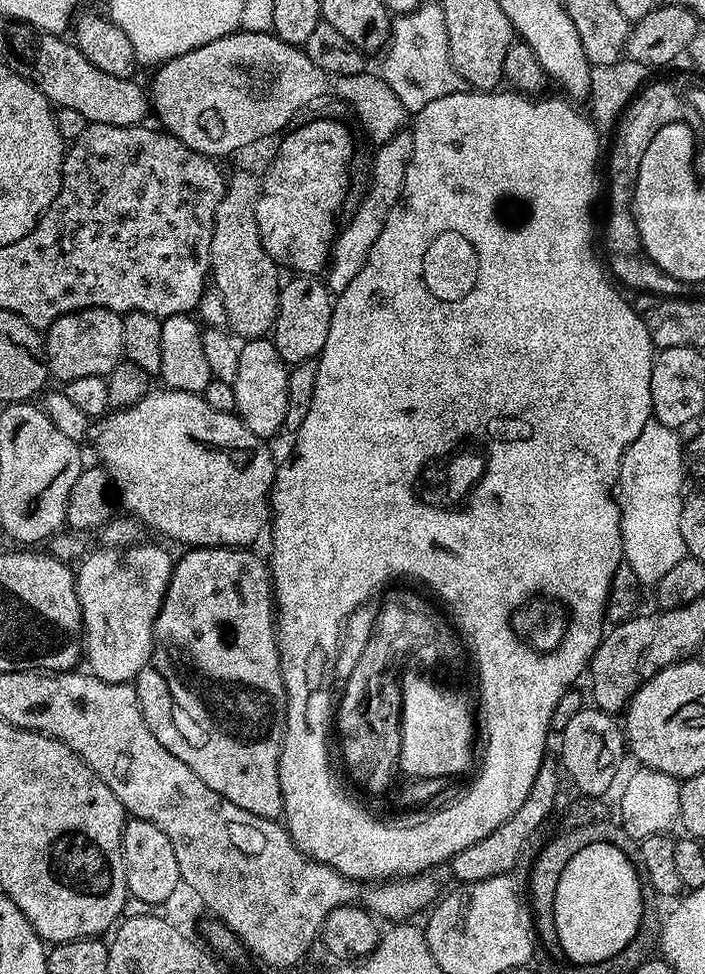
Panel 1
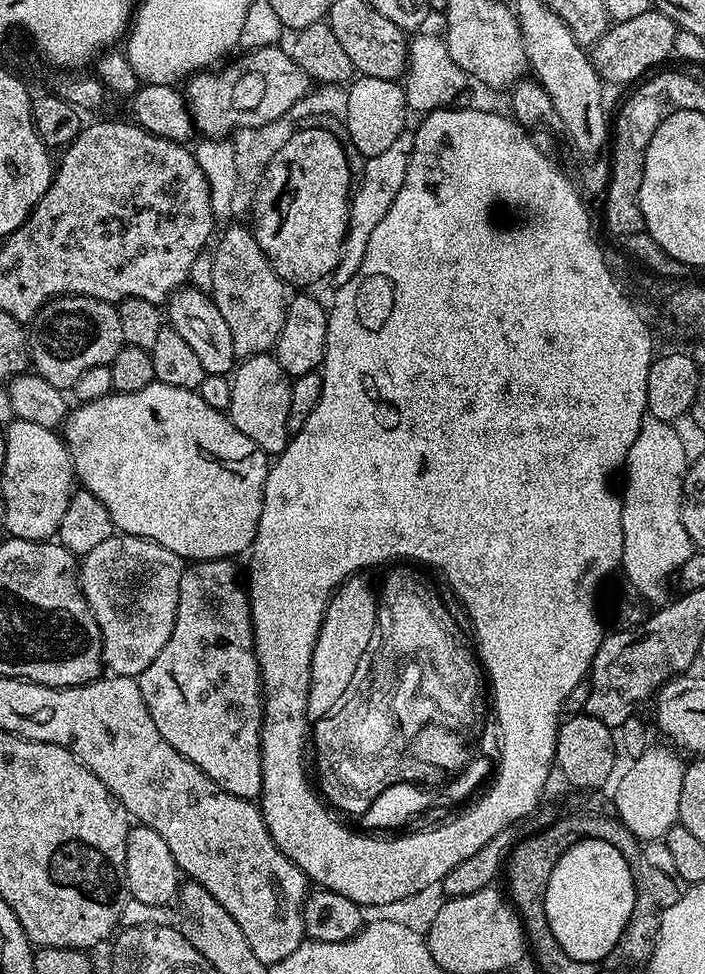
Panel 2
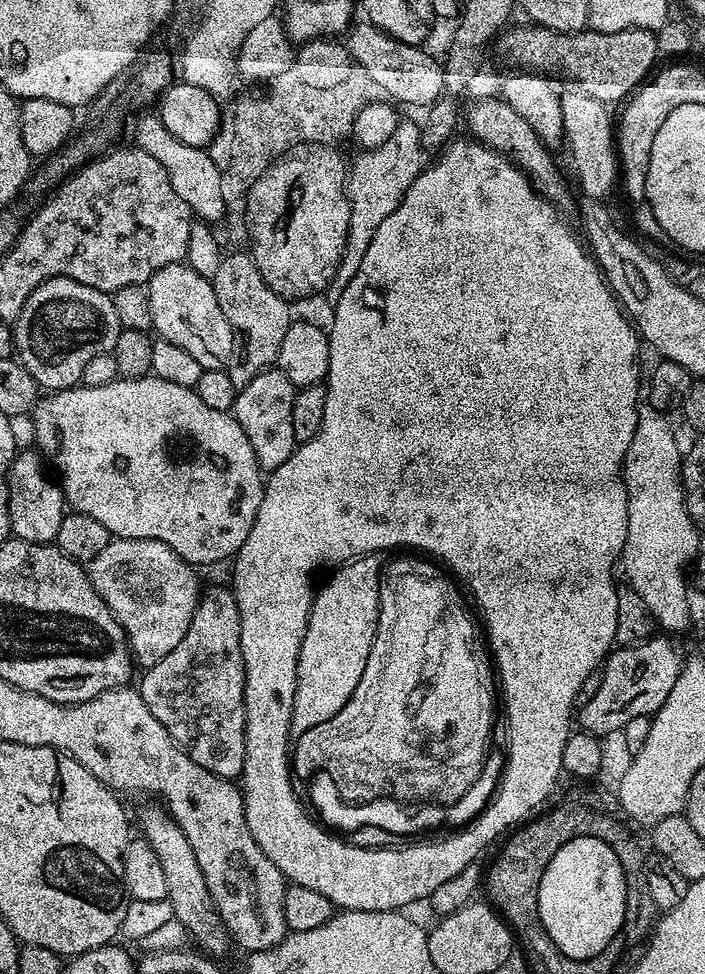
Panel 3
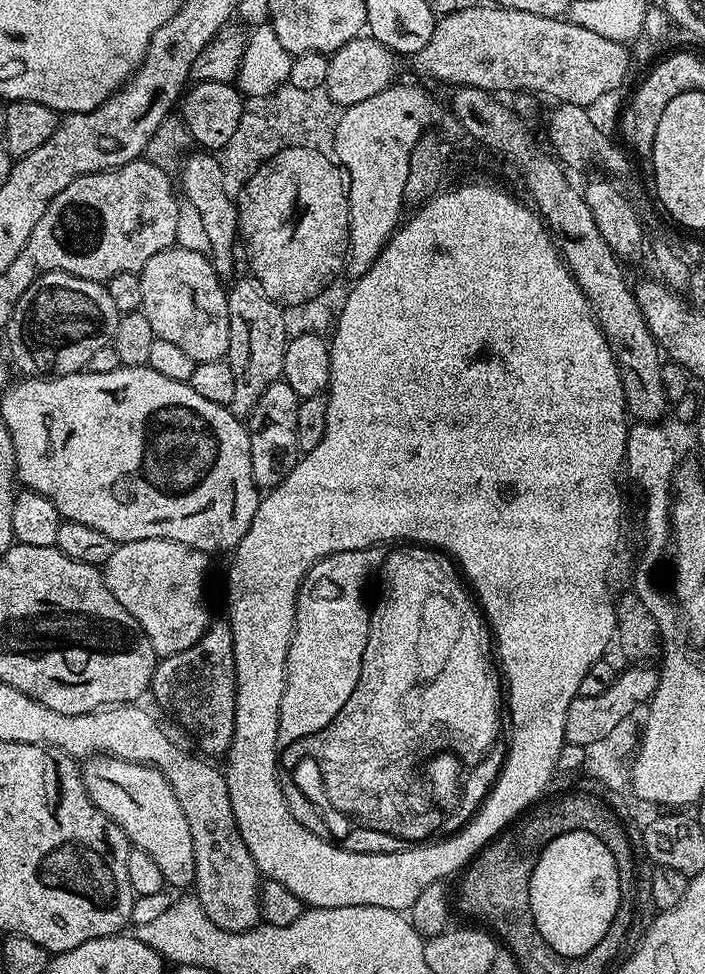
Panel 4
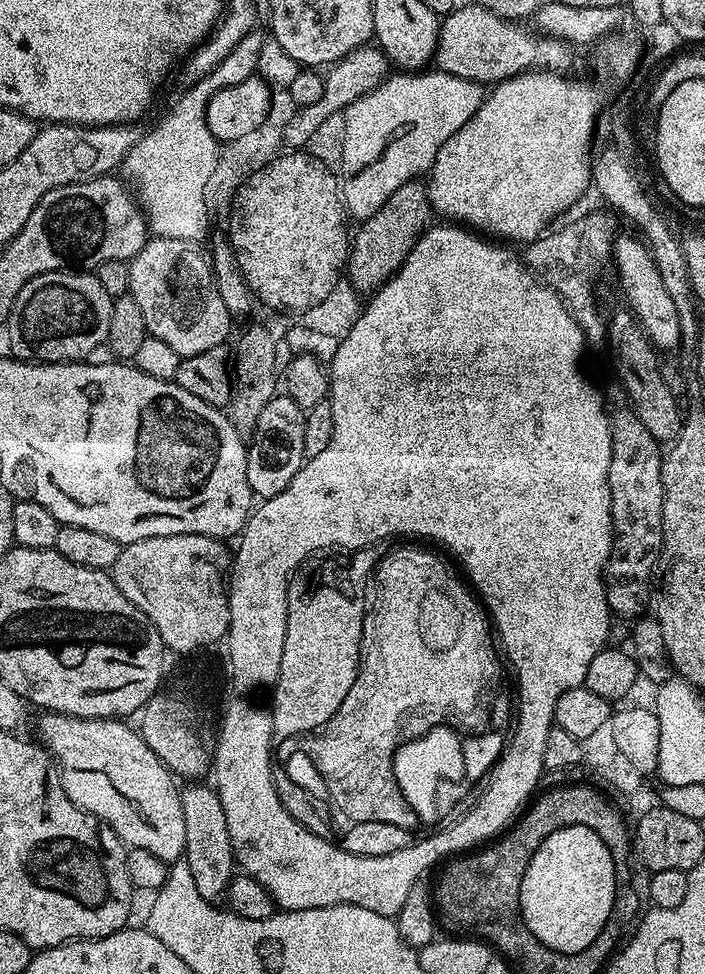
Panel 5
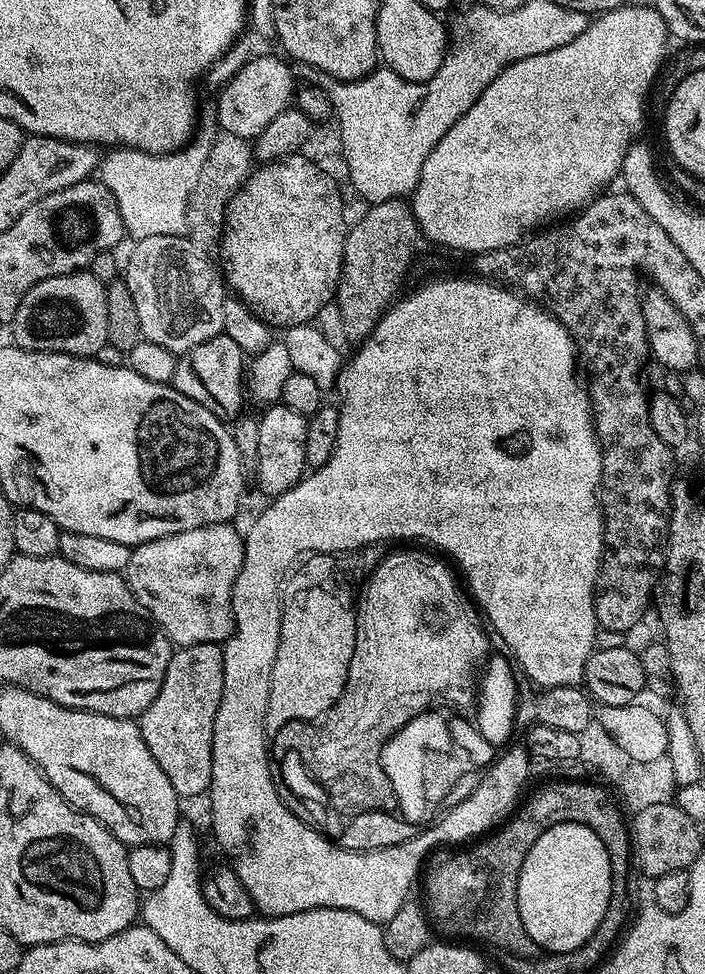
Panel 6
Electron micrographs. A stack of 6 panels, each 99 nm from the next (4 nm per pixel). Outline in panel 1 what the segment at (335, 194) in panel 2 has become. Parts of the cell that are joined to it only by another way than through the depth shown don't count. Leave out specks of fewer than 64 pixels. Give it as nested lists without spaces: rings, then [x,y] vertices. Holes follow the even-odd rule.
[[[312,120],[301,128],[295,128],[283,137],[284,141],[279,141],[276,156],[263,173],[265,176],[262,176],[262,187],[259,189],[256,206],[258,234],[261,235],[266,254],[277,265],[285,264],[286,267],[293,268],[291,271],[296,274],[316,274],[330,259],[332,241],[336,239],[338,231],[336,211],[343,206],[344,195],[348,192],[352,132],[340,120]]]

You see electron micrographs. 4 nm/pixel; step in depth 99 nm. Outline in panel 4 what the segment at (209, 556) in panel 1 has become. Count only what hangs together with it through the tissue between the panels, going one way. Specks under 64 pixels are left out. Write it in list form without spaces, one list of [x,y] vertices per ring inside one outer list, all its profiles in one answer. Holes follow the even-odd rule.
[[[213,619],[194,646],[163,657],[152,675],[150,696],[196,739],[197,746],[201,748],[199,751],[205,757],[223,757],[234,734],[236,709],[234,638],[227,619]]]

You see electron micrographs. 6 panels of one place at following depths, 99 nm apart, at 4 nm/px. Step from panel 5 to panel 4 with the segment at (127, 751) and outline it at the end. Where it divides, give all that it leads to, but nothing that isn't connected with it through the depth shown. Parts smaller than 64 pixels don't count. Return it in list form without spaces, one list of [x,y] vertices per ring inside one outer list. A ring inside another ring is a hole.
[[[90,756],[83,761],[82,777],[94,806],[98,806],[98,810],[105,812],[118,825],[128,837],[129,845],[150,854],[150,858],[158,862],[158,870],[162,870],[165,881],[171,887],[173,884],[176,888],[184,888],[180,890],[191,889],[196,878],[196,863],[190,822],[186,822],[186,814],[182,806],[178,806],[178,798],[163,774],[150,764],[135,764],[129,760],[120,760],[117,756]]]

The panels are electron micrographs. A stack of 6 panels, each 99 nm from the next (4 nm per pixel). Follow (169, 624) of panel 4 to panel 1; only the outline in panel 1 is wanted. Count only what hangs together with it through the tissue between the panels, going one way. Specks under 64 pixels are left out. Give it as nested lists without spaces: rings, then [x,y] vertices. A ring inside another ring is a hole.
[[[147,542],[134,544],[130,548],[100,546],[97,549],[97,552],[89,551],[79,561],[80,572],[78,568],[75,573],[76,597],[80,603],[82,621],[82,656],[86,664],[88,660],[86,668],[91,675],[102,682],[126,684],[135,681],[152,653],[154,622],[172,577],[174,556],[171,556],[166,549]]]

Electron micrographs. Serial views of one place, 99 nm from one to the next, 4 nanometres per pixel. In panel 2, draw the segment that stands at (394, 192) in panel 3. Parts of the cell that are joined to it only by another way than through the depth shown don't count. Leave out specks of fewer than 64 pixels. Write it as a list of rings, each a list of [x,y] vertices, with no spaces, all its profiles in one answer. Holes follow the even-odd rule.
[[[400,136],[390,150],[382,150],[382,154],[369,156],[363,161],[364,177],[359,177],[358,187],[351,197],[348,206],[348,232],[344,236],[344,245],[340,251],[340,261],[330,280],[339,286],[350,282],[356,271],[362,266],[362,258],[366,254],[366,242],[370,242],[370,234],[374,234],[374,226],[386,218],[386,210],[394,206],[394,198],[398,198],[398,190],[402,190],[402,182],[408,173],[408,160],[412,157],[412,136]]]

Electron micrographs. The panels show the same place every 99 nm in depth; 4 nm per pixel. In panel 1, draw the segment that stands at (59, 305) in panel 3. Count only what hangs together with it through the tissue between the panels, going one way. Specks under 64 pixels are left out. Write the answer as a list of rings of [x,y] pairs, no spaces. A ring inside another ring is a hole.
[[[83,308],[54,321],[43,337],[48,371],[60,382],[87,376],[107,377],[114,366],[124,359],[122,346],[123,315],[109,308]]]

